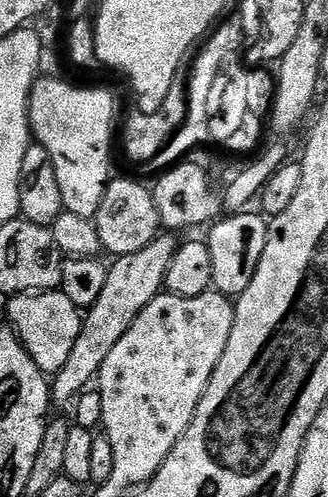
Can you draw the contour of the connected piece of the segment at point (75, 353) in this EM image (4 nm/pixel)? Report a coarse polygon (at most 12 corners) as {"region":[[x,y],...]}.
{"region":[[159,235],[107,268],[52,401],[97,378],[136,315],[163,292],[179,247]]}

